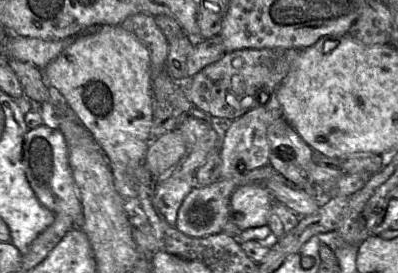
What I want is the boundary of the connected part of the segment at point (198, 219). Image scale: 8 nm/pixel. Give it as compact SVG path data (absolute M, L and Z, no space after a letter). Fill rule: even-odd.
M271 165L257 168L248 173L242 173L229 179L218 179L208 186L194 186L181 204L176 227L184 234L191 237L205 237L211 234L222 233L225 225L232 220L230 210L230 197L235 189L253 183L263 183L273 175L279 174Z

